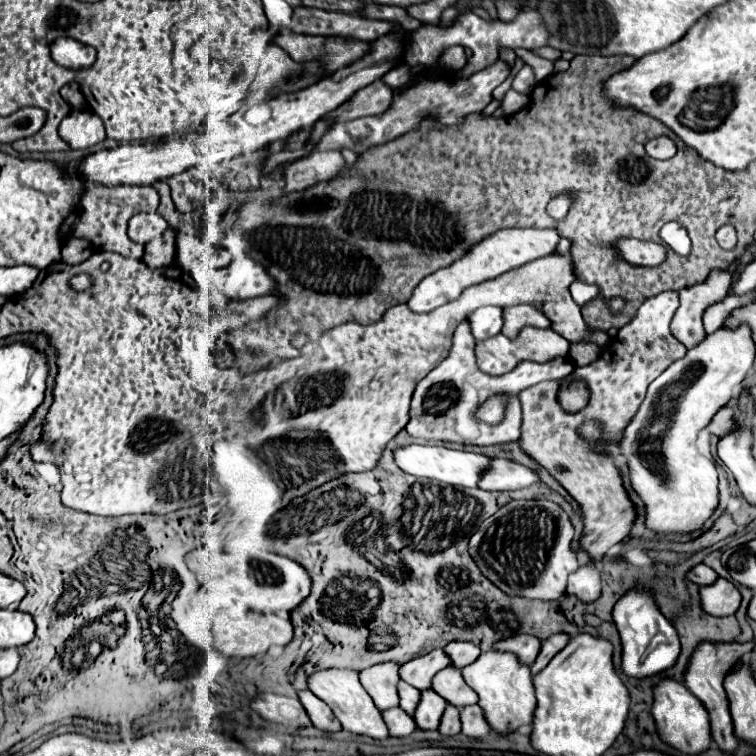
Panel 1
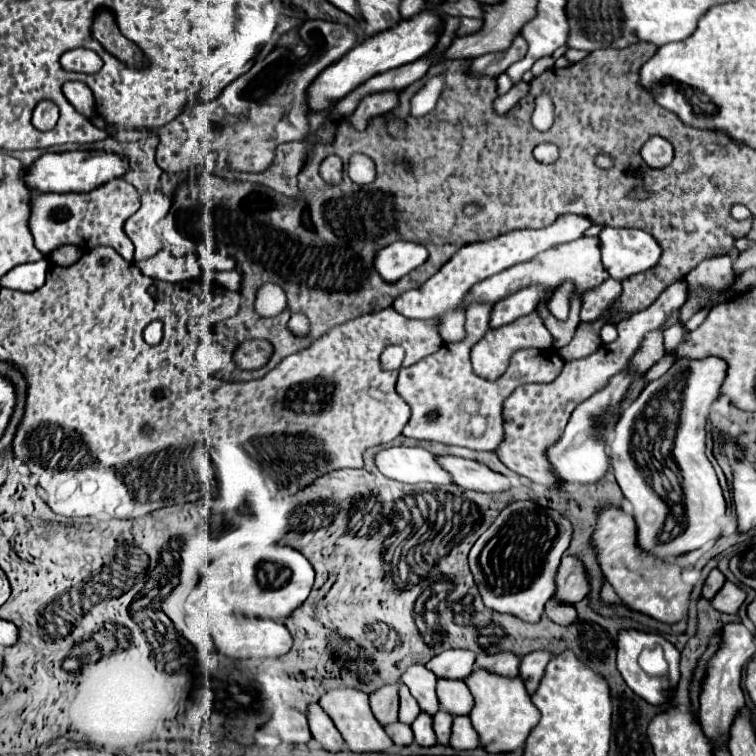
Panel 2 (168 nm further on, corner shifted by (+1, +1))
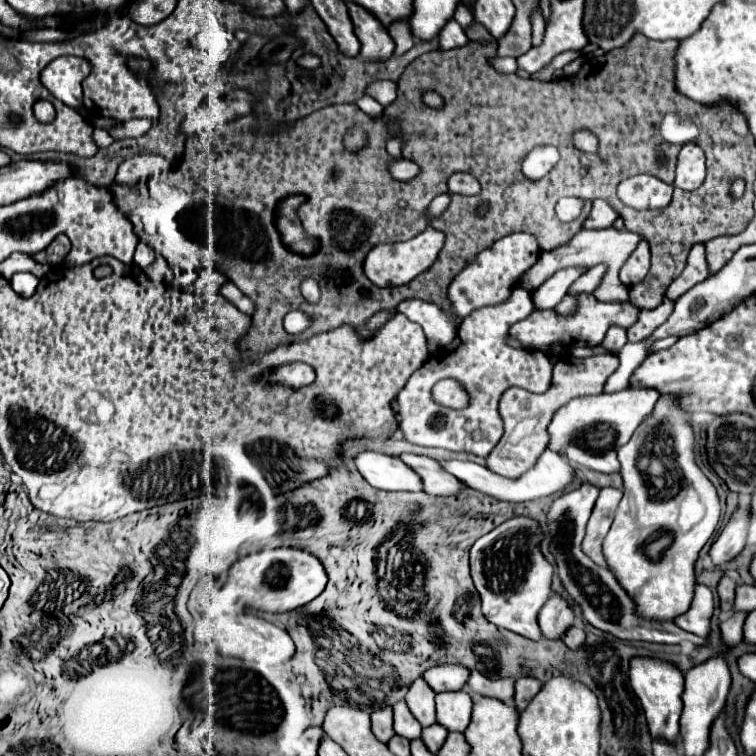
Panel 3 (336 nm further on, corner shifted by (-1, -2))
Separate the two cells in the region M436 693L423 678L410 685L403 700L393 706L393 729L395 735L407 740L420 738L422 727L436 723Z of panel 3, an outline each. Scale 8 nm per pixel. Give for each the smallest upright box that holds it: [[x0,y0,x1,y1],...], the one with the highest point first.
[[405,678,436,727],[393,700,422,740]]

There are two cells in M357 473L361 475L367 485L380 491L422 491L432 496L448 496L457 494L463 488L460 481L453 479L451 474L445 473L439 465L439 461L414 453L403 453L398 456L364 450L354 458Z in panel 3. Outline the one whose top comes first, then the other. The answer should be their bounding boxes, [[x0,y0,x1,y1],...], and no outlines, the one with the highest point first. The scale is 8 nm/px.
[[354,450,421,491],[397,453,463,496]]

